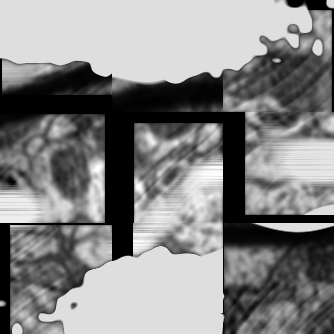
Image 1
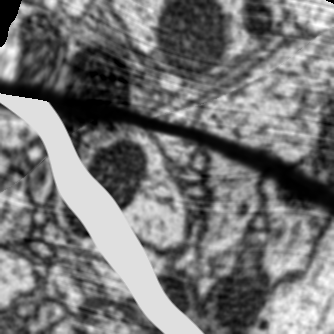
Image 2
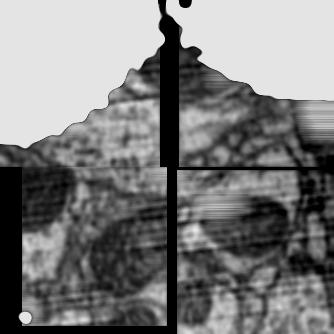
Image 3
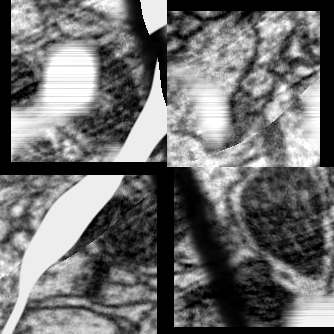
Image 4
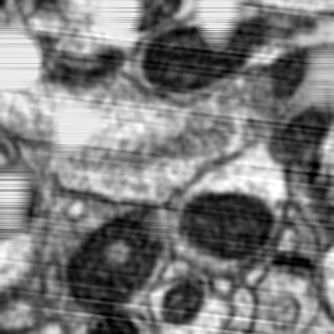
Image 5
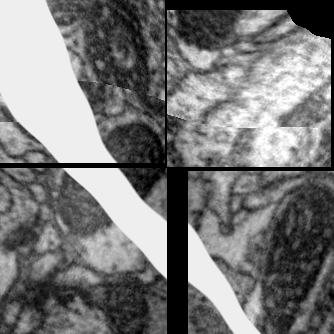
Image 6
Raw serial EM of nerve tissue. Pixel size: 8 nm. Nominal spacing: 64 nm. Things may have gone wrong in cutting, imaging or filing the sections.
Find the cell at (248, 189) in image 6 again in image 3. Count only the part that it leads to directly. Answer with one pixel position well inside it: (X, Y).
(221, 155)

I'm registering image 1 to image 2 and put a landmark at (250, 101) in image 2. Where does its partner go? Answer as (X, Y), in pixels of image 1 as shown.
(204, 236)

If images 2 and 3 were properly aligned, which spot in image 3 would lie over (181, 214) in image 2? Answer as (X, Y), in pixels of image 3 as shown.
(264, 156)

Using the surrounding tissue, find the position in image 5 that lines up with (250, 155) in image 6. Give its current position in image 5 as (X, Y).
(142, 134)

